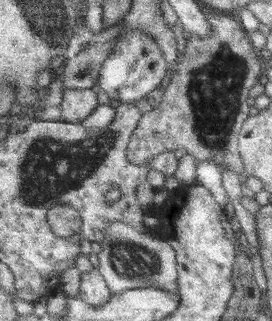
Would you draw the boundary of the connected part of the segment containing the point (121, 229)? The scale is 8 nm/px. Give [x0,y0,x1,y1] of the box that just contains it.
[98,221,178,294]

